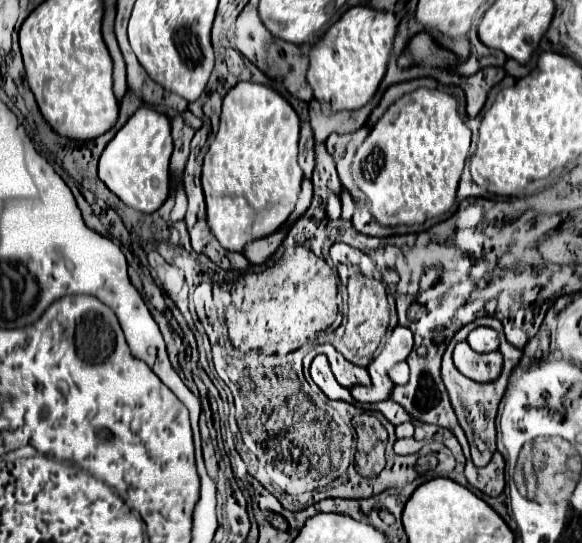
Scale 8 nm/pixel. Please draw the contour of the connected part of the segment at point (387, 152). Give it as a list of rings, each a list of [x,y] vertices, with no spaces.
[[[417,88],[379,118],[369,138],[359,146],[351,174],[371,202],[377,222],[383,226],[421,224],[453,206],[469,146],[471,130],[457,114],[457,100],[439,90]]]

